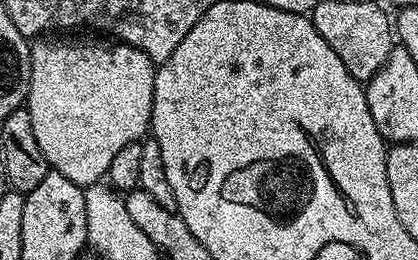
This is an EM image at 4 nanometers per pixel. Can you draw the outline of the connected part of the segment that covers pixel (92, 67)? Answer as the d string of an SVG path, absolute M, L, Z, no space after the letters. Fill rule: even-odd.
M40 37L31 44L32 64L26 109L30 113L30 122L34 124L34 137L49 168L74 181L74 185L93 187L107 176L110 161L114 161L122 145L143 140L149 134L156 67L142 49L128 43L52 38L56 37Z

